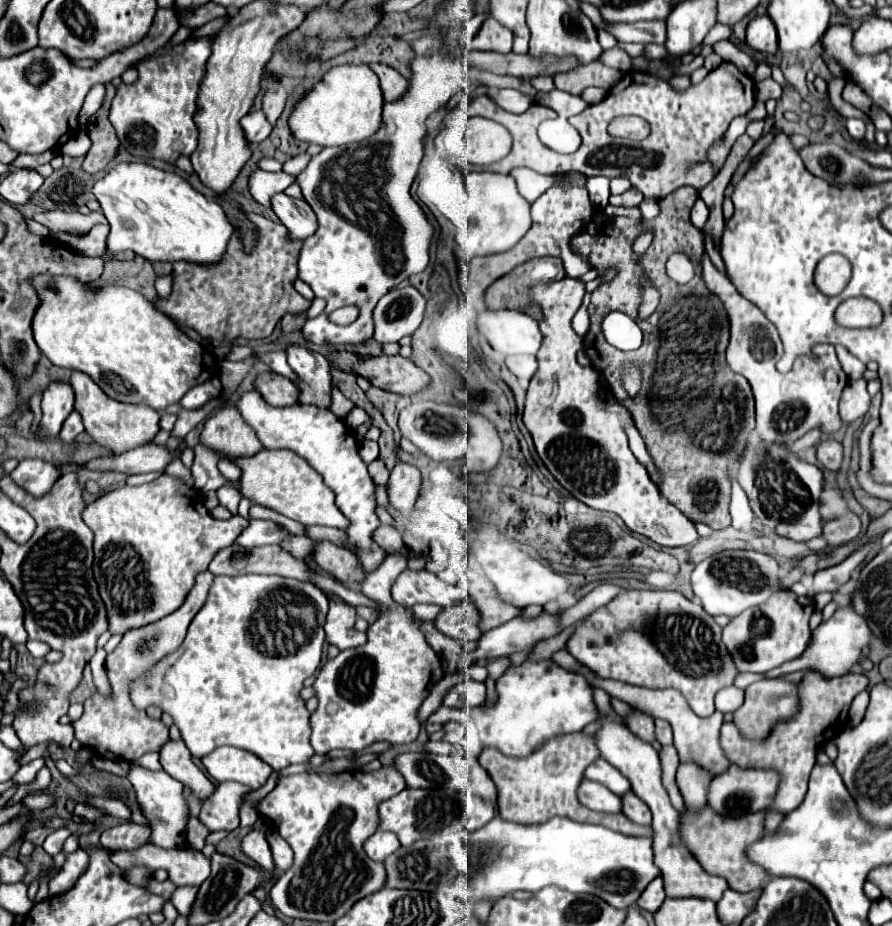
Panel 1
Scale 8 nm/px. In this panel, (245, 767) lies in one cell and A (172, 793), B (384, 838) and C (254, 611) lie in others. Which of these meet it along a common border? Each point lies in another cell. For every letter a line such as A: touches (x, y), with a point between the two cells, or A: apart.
A: apart
B: apart
C: touches (241, 749)

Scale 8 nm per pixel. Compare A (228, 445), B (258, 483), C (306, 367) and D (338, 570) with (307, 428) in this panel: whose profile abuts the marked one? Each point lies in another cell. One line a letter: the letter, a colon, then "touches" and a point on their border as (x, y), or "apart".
A: touches (248, 425)
B: touches (322, 478)
C: touches (314, 405)
D: touches (361, 564)

